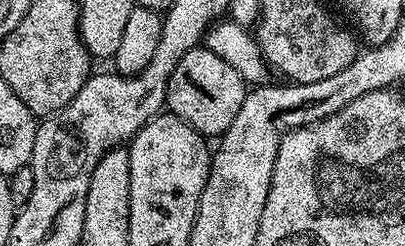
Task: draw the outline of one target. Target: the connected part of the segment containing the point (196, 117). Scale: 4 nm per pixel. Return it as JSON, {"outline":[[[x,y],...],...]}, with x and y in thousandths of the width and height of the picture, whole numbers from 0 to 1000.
{"outline":[[[509,183],[479,191],[447,248],[437,248],[437,280],[427,280],[427,313],[417,313],[410,447],[447,492],[457,492],[504,557],[546,557],[575,508],[575,476],[585,476],[585,443],[605,411],[615,354],[600,317],[536,215],[526,215]]]}

